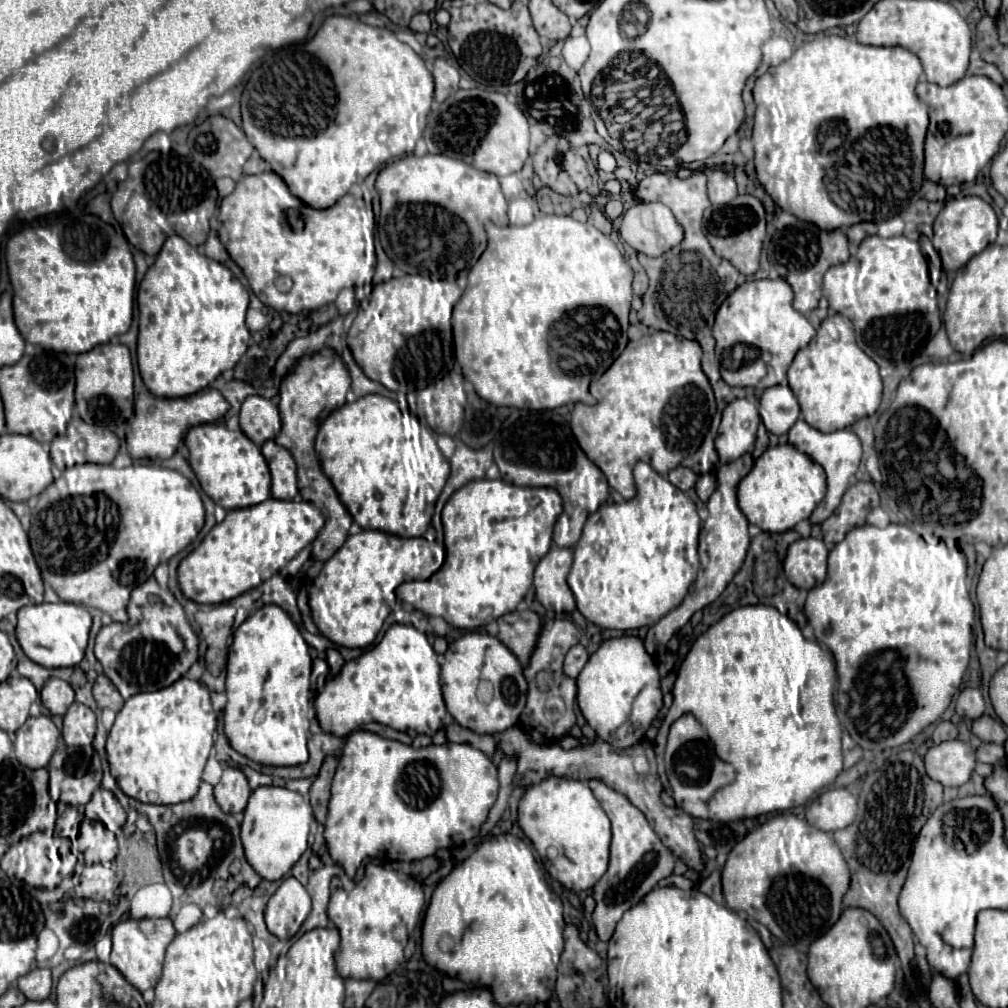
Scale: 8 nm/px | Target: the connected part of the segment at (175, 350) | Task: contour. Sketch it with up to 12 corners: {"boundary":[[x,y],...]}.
{"boundary":[[170,235],[138,287],[138,369],[158,397],[248,349],[248,291]]}

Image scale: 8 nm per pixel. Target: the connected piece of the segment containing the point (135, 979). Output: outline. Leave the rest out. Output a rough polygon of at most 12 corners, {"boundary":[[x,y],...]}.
{"boundary":[[168,917],[120,921],[110,963],[140,991],[162,975]]}

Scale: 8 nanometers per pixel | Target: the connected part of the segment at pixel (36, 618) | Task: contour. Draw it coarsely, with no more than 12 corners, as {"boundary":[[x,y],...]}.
{"boundary":[[64,601],[18,611],[16,639],[46,669],[84,659],[92,615]]}

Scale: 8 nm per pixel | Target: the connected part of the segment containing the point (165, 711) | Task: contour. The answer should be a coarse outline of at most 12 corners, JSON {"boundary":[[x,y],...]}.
{"boundary":[[182,677],[132,695],[110,773],[142,803],[190,801],[216,711]]}

